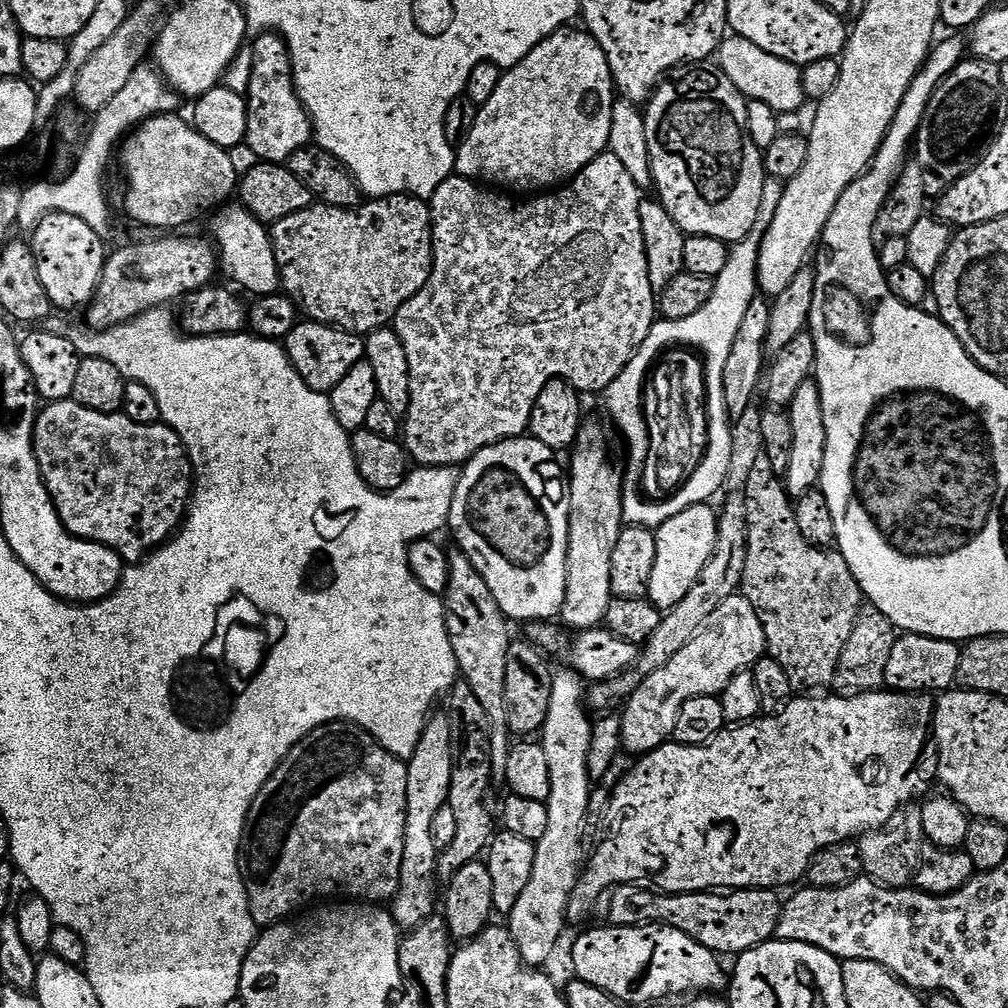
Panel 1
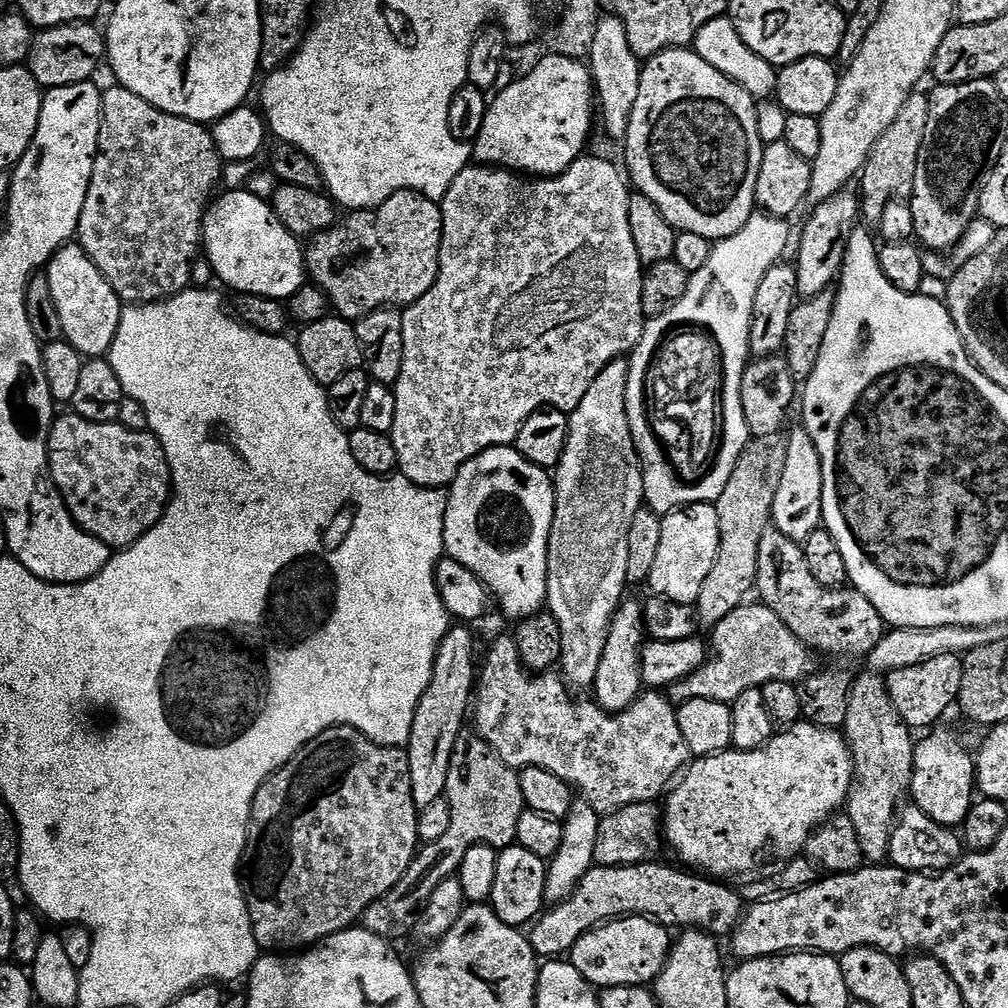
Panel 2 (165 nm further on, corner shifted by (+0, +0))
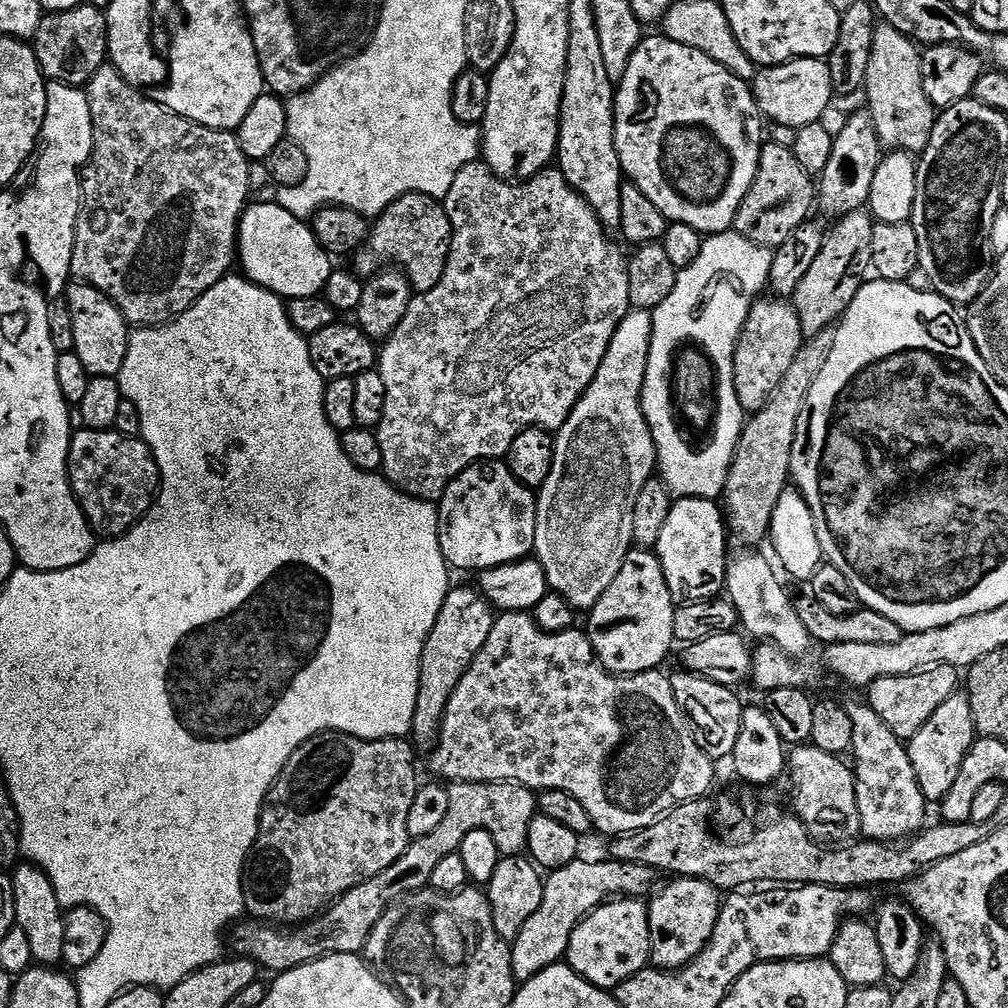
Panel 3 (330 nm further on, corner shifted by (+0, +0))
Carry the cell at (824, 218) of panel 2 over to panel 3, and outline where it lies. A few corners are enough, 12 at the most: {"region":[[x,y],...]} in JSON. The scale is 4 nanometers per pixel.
{"region":[[867,111],[837,131],[818,176],[831,218],[863,209],[882,145]]}

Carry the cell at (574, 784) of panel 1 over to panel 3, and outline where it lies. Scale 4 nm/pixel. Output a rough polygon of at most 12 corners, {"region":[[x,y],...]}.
{"region":[[629,310],[536,498],[548,587],[590,610],[657,471],[652,312]]}

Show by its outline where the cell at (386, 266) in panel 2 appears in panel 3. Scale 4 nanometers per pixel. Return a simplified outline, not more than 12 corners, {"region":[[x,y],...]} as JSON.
{"region":[[406,194],[355,253],[361,278],[395,266],[417,293],[442,282],[452,227],[441,201]]}

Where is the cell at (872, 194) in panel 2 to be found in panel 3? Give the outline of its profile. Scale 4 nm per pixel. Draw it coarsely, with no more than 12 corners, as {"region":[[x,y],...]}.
{"region":[[877,23],[863,91],[885,149],[919,154],[938,109],[921,49]]}

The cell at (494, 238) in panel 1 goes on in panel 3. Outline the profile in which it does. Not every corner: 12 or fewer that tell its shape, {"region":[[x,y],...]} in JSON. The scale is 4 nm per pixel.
{"region":[[483,162],[378,352],[417,500],[560,429],[630,310],[558,170]]}

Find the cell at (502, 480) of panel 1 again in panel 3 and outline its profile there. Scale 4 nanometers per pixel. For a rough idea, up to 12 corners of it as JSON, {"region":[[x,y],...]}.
{"region":[[486,460],[438,500],[453,569],[527,560],[537,493]]}

